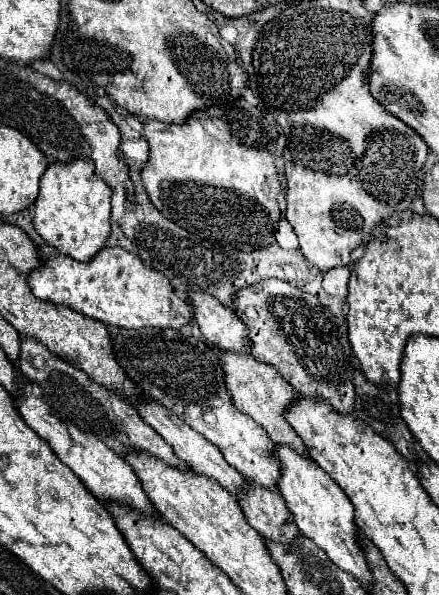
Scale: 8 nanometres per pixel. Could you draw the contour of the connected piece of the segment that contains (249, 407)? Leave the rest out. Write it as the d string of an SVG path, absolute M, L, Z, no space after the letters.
M223 352L223 362L225 362L225 366L223 366L225 368L225 382L229 388L229 394L233 394L235 408L239 412L251 416L259 426L263 426L273 442L289 446L297 454L301 454L303 458L309 458L309 452L307 452L303 440L289 426L289 422L285 418L285 414L289 412L289 406L299 400L299 392L287 380L283 380L283 376L277 374L277 370L273 370L267 364L257 362L253 356Z

